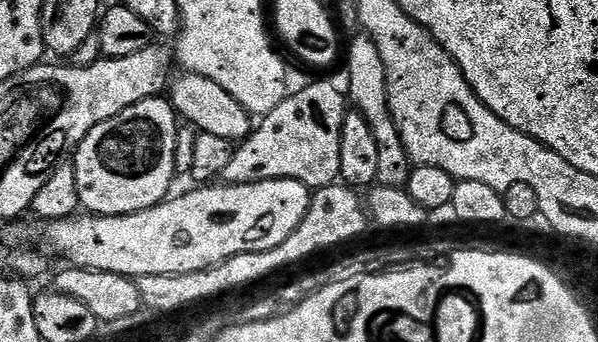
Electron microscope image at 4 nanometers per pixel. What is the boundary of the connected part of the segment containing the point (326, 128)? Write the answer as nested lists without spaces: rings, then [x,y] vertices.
[[[314,81],[295,93],[293,90],[235,148],[232,163],[224,167],[221,180],[243,185],[292,179],[304,183],[311,191],[335,184],[340,177],[340,131],[347,112],[348,101],[343,90],[330,81]]]

